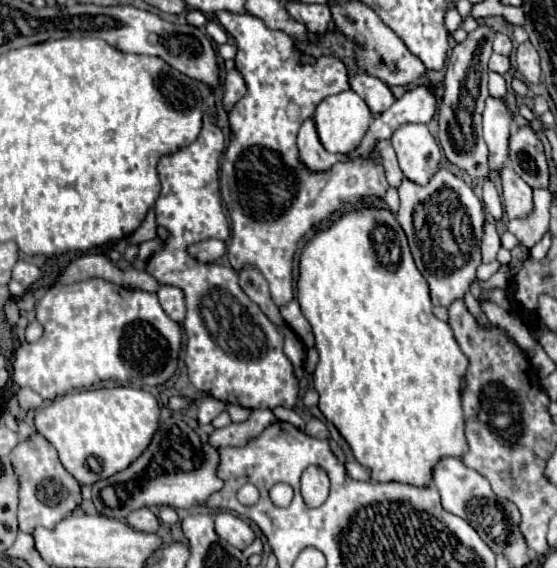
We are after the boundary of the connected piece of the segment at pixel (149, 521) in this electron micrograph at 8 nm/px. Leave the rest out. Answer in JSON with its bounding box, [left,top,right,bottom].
[127,508,159,532]

